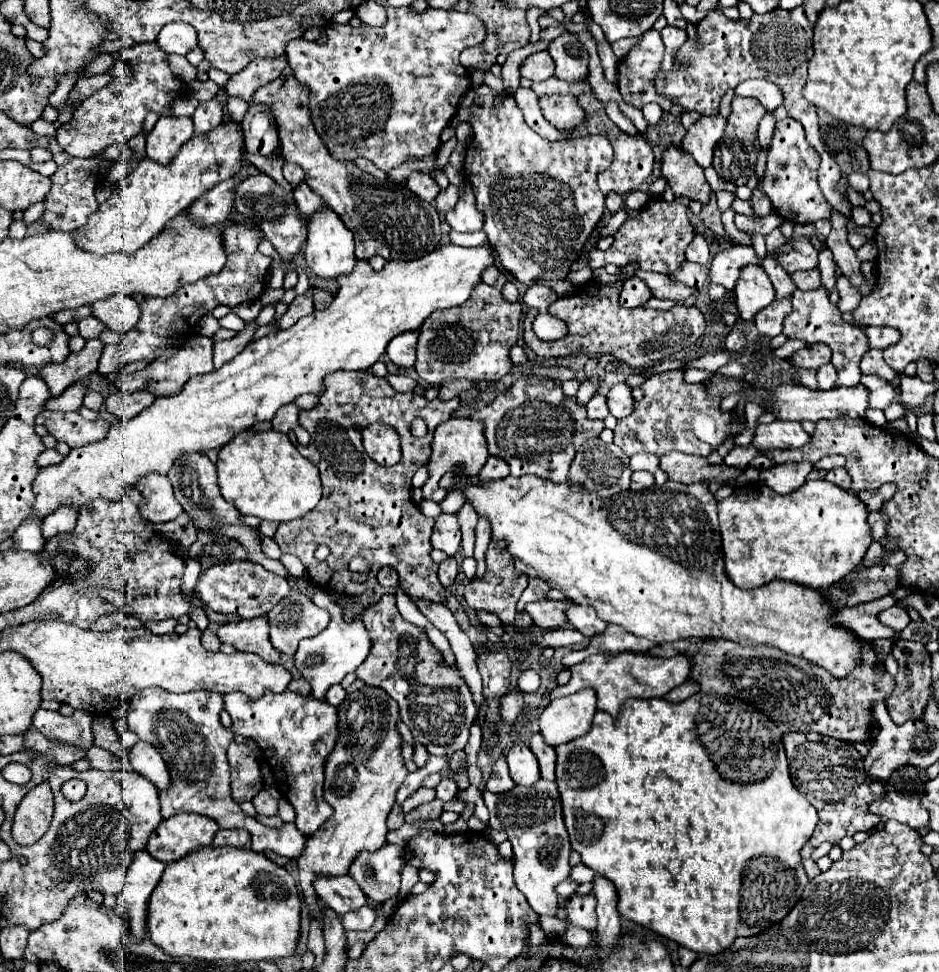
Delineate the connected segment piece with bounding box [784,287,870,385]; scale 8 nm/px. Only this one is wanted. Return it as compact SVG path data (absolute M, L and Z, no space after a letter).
M820 287L814 291L796 291L792 295L794 311L784 319L784 335L804 339L806 343L826 343L832 349L832 365L838 369L836 385L856 385L860 383L860 359L870 349L864 331L856 325L844 323L840 309L830 301L830 293Z

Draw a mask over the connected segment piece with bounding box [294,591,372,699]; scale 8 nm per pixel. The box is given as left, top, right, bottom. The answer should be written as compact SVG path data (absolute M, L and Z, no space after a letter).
M322 591L314 593L312 601L320 603L320 607L328 609L332 619L330 619L328 627L324 631L320 631L320 635L314 635L312 639L300 641L300 647L294 655L294 659L296 659L296 669L302 673L302 677L312 687L312 697L322 699L330 685L340 683L344 679L344 675L356 671L364 663L364 659L368 657L368 651L372 649L372 639L370 639L364 623L358 617L354 617L352 621L346 621L344 607L334 603L326 593L322 593Z

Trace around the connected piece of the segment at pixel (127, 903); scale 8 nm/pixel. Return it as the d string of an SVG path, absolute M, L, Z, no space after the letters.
M136 851L136 855L132 857L132 863L126 875L126 885L118 895L116 913L122 917L128 915L130 935L136 935L136 939L144 939L148 899L154 887L158 885L164 869L166 869L166 863L152 859L148 851Z

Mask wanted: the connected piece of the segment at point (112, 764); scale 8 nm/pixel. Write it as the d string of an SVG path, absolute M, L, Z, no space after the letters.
M90 747L86 751L86 759L90 763L90 769L104 769L104 771L114 771L114 769L122 769L126 767L124 761L118 761L112 757L110 751L106 749L100 749L100 747Z

